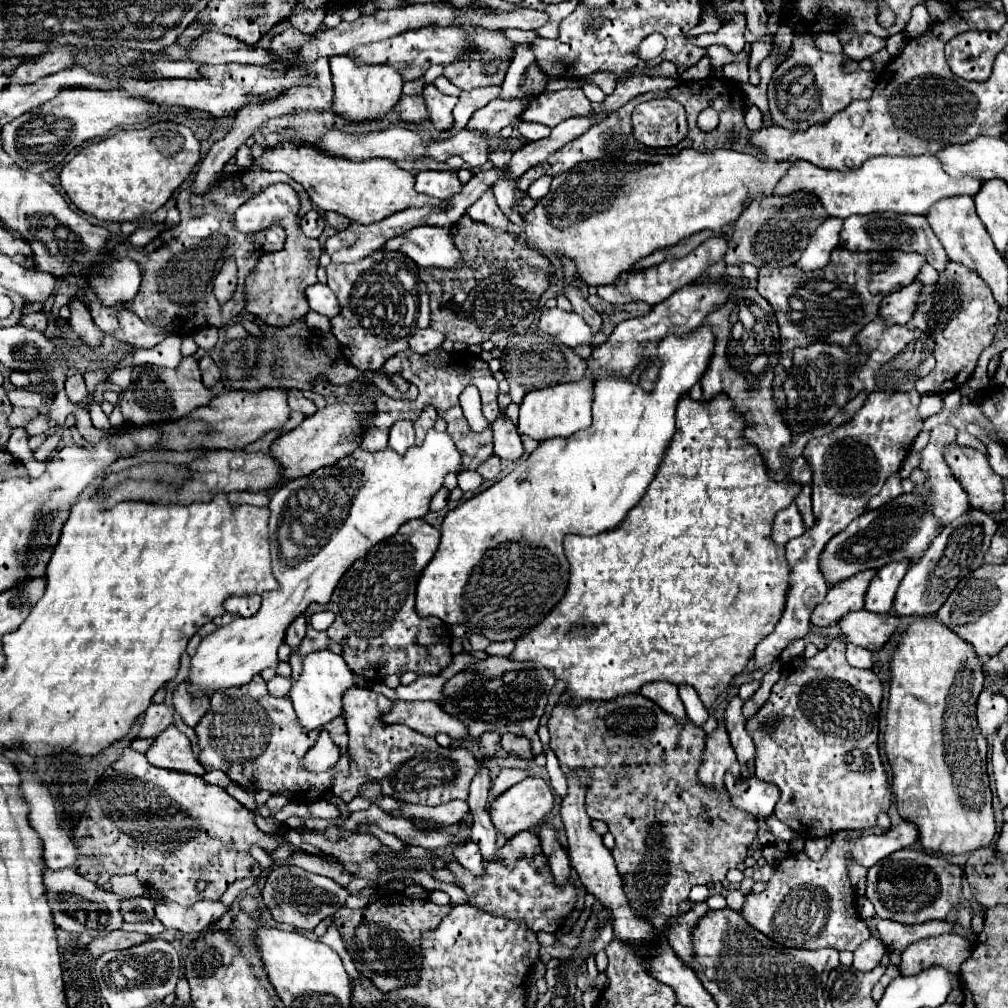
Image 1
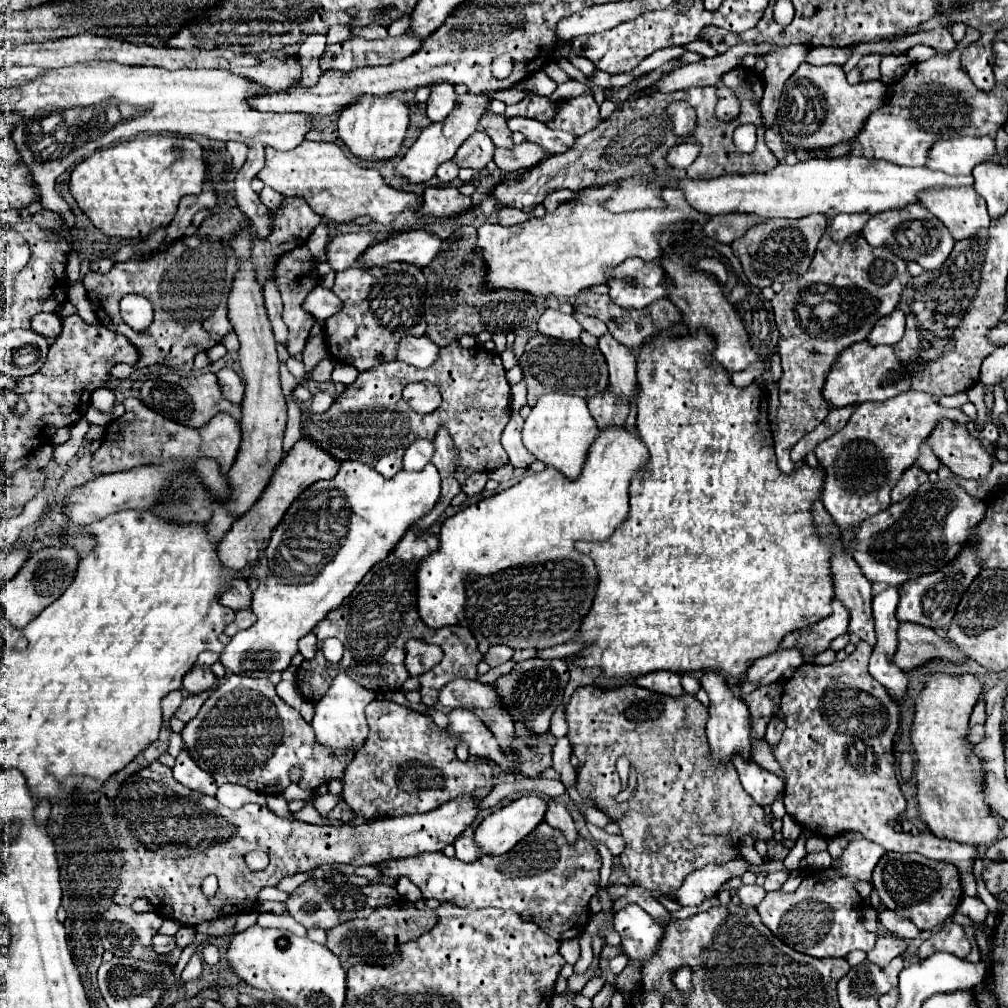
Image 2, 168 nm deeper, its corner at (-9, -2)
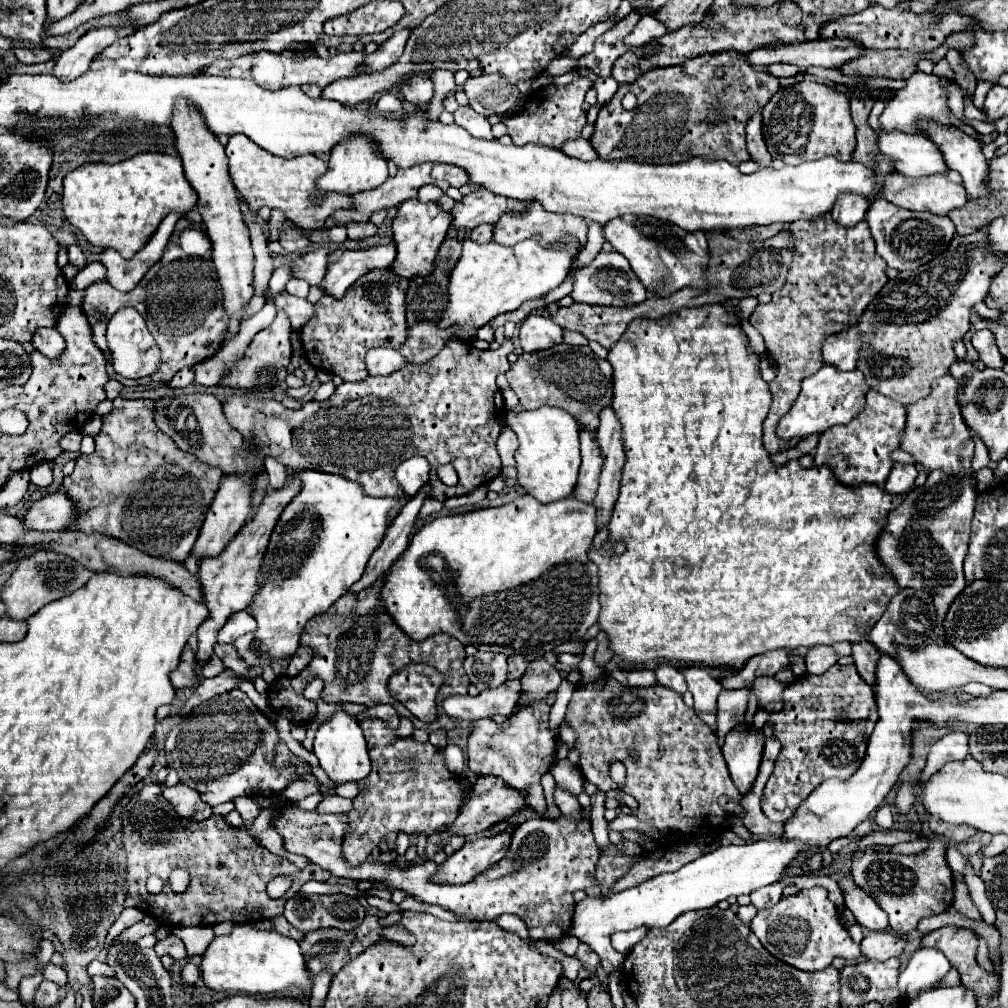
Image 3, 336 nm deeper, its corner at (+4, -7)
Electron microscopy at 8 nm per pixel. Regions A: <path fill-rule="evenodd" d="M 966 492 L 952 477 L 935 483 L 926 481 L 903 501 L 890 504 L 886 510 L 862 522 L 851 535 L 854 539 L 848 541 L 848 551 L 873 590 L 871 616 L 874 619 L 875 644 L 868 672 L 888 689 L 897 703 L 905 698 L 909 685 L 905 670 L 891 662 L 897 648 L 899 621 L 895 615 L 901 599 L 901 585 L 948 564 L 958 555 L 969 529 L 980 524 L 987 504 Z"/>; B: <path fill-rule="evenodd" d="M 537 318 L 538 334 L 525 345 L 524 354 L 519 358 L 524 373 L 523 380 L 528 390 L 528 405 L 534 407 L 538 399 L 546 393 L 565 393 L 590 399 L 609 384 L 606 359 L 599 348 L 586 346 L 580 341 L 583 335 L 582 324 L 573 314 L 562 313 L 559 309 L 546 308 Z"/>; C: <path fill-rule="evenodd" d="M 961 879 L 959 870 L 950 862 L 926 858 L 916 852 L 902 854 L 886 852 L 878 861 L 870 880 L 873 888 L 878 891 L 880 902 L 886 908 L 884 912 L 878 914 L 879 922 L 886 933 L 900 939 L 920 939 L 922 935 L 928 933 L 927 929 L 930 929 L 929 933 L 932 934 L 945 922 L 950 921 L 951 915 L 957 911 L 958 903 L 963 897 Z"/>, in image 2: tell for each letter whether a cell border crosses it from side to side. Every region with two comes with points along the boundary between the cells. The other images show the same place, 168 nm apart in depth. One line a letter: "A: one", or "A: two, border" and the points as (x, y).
A: two, border (900, 586), (897, 583), (893, 583), (873, 594)
B: two, border (539, 332), (566, 341), (578, 340)
C: two, border (886, 910), (893, 910), (902, 917), (911, 920), (924, 933)

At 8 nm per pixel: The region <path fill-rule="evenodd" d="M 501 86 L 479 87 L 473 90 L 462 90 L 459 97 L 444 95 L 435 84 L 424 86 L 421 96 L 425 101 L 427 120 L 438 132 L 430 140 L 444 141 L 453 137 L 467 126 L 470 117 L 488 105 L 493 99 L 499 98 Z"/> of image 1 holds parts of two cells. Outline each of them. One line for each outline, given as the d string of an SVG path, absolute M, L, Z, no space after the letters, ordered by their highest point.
M435 84L424 86L421 96L428 111L427 120L435 126L435 129L440 132L452 128L454 123L452 112L458 103L458 97L444 95Z
M501 86L479 87L469 91L462 90L458 97L458 103L453 108L454 123L452 128L437 132L434 136L428 138L435 142L444 141L446 138L453 137L453 134L457 134L466 128L467 122L475 111L478 111L481 107L485 107L493 99L499 98L500 91Z

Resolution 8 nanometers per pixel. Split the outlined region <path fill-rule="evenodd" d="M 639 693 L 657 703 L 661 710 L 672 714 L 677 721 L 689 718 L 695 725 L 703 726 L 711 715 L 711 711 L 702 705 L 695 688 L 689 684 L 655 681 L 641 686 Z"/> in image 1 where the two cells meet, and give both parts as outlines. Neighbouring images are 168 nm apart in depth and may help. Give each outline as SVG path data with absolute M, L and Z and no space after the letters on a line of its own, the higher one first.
M667 681L650 682L641 686L639 693L650 701L657 703L661 710L672 714L673 717L677 718L677 721L687 718L687 713L678 692L678 684L668 683Z
M678 684L678 692L687 713L687 718L697 726L703 726L711 711L702 705L701 698L692 685Z

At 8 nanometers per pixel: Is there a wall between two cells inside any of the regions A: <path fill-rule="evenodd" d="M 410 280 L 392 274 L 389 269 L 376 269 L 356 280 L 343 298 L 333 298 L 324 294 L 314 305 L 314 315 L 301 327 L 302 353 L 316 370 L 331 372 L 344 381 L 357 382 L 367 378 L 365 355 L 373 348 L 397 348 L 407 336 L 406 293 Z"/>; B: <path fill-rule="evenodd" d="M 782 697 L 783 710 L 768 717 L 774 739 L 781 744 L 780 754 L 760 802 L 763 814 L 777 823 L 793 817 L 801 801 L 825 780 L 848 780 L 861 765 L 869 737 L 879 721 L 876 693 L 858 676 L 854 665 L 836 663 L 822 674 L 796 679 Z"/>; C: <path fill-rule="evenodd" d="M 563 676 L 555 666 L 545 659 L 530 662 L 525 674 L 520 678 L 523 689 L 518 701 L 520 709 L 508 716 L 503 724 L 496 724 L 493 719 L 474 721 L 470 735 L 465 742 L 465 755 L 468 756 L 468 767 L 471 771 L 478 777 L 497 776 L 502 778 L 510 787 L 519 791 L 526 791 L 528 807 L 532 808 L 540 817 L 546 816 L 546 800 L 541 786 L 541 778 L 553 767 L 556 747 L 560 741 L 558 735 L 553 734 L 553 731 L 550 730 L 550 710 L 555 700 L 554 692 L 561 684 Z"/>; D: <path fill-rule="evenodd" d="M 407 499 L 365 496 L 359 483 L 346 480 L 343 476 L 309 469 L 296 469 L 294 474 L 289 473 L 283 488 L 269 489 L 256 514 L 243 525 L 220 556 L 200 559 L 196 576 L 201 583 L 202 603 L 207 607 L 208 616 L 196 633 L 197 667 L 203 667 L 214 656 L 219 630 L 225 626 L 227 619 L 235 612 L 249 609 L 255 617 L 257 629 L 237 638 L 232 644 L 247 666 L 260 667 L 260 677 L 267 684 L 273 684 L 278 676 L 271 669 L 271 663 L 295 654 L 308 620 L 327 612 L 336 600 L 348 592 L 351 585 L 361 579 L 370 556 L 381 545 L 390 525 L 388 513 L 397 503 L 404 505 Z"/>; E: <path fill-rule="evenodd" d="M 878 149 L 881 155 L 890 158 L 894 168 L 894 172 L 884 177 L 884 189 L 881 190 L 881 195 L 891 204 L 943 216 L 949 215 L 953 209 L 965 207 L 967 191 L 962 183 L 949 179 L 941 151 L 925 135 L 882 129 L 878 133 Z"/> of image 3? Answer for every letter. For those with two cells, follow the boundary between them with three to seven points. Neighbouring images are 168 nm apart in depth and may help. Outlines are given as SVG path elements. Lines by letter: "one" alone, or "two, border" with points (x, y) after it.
A: one
B: one
C: two, border (553, 693), (551, 692), (545, 697), (520, 708)
D: two, border (294, 473), (301, 486), (282, 510), (272, 529), (257, 576), (260, 584), (249, 608)
E: two, border (894, 172), (897, 171), (910, 176), (947, 173)

